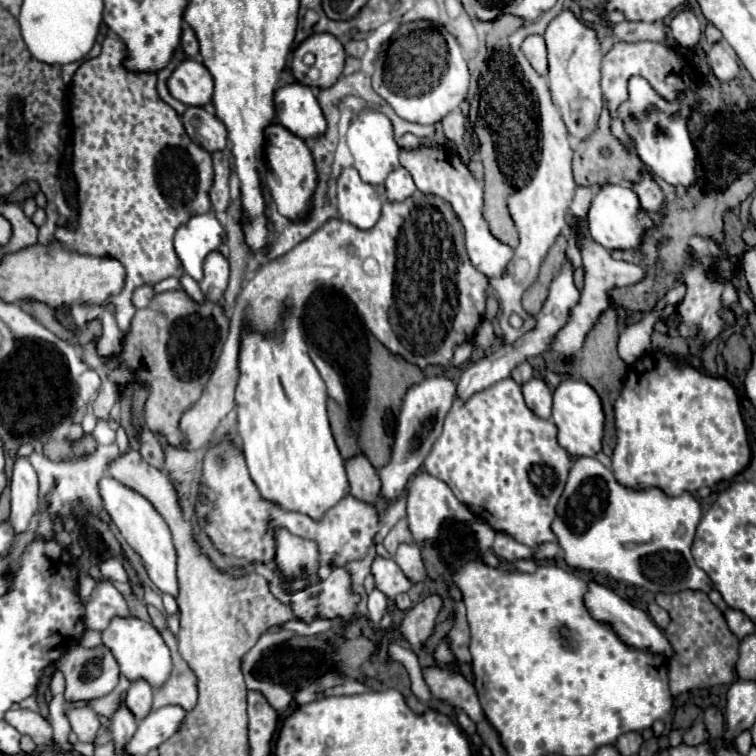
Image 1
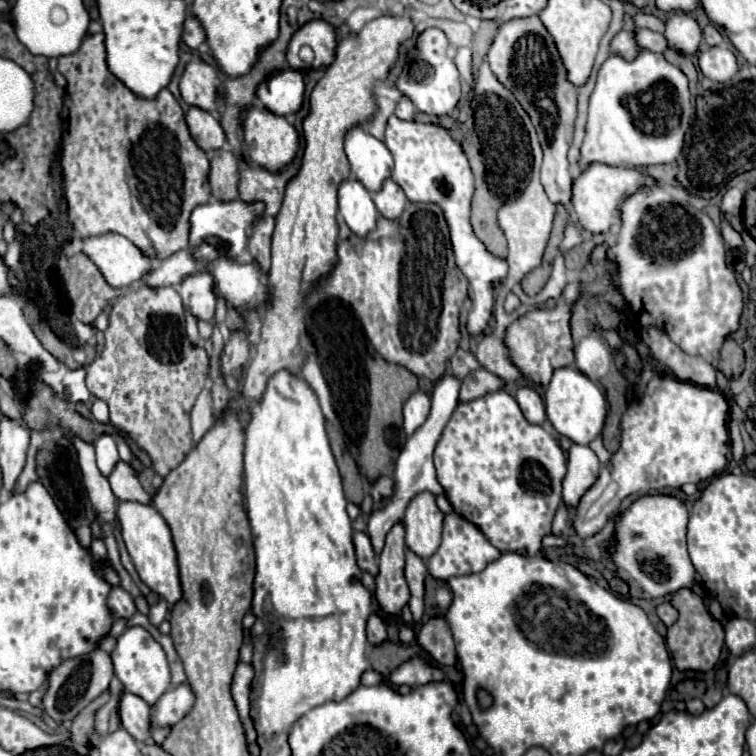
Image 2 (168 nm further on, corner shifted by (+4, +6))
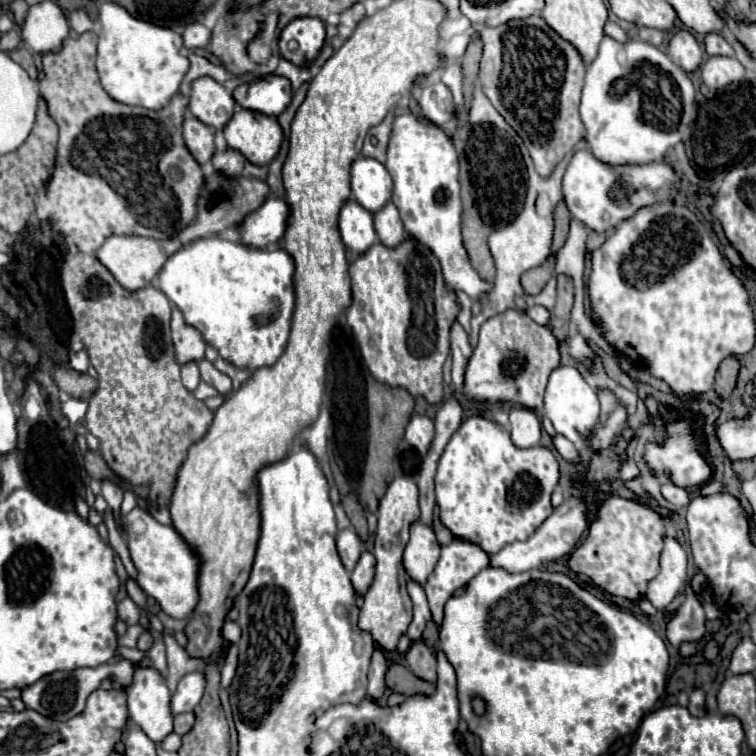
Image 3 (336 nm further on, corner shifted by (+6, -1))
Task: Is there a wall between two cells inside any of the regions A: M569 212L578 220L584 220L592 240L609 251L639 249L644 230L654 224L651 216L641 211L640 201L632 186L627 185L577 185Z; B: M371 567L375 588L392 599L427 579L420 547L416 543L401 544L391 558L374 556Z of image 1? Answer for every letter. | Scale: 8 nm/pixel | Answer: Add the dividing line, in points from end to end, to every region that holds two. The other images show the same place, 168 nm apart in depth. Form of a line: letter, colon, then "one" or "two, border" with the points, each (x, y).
A: two, border (599, 187), (587, 207), (584, 219)
B: two, border (393, 557), (392, 559), (395, 564), (412, 584)

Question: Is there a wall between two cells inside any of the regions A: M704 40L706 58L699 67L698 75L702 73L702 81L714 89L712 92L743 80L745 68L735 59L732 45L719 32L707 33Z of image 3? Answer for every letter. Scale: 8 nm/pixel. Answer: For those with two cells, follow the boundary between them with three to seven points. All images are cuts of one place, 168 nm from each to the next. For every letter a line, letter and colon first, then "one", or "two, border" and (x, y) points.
A: two, border (706, 56), (725, 55), (734, 57)

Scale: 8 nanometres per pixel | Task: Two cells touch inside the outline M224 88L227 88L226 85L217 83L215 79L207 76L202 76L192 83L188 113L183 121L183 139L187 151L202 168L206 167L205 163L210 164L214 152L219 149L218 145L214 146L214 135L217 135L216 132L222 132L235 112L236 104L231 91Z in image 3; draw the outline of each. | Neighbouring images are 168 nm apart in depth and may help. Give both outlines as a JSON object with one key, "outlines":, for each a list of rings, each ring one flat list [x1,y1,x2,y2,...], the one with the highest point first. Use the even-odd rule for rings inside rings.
{"outlines":[[[202,76,193,81,189,94,188,113,216,132,222,132,236,108,230,89,224,88,226,85]],[[186,113,183,121,183,139,187,151,194,157,202,168,206,167,205,163,210,164,214,152,219,147,214,146,214,135,216,131,211,127,207,127,191,113]]]}

